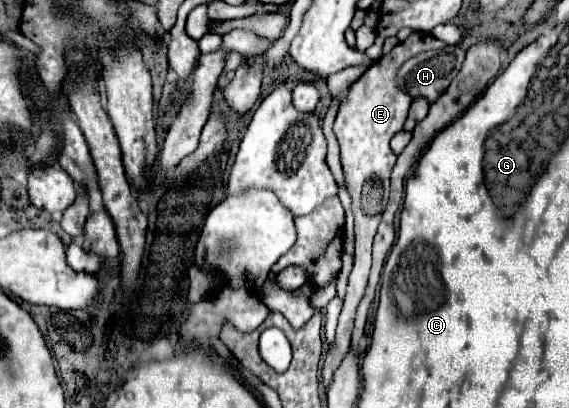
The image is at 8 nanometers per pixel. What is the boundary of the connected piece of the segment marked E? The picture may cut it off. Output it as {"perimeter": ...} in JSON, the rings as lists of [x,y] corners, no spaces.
{"perimeter":[[[413,31],[403,43],[395,45],[393,51],[385,57],[381,57],[377,63],[373,63],[351,87],[347,97],[341,101],[337,119],[335,119],[335,135],[341,147],[341,167],[345,173],[345,183],[347,191],[351,195],[351,211],[355,217],[355,265],[349,275],[349,285],[347,285],[347,295],[343,303],[343,311],[339,315],[339,325],[335,333],[335,341],[327,351],[325,363],[323,363],[323,385],[325,391],[329,389],[333,381],[333,373],[339,367],[341,359],[349,351],[349,341],[351,341],[351,331],[353,331],[353,319],[355,319],[355,309],[365,293],[369,269],[371,269],[371,245],[373,237],[377,233],[377,225],[381,221],[381,213],[385,211],[387,199],[389,199],[389,175],[395,165],[397,155],[391,151],[389,141],[395,133],[403,129],[403,123],[407,119],[407,111],[411,105],[411,97],[405,95],[405,91],[397,89],[395,75],[397,69],[413,55],[429,49],[443,49],[445,43],[435,39],[431,33],[419,33]]]}

